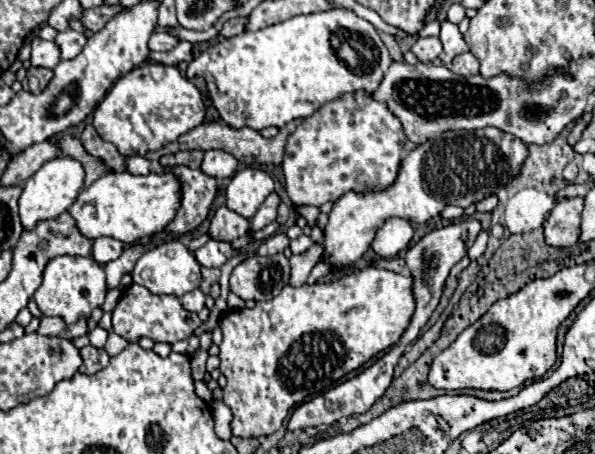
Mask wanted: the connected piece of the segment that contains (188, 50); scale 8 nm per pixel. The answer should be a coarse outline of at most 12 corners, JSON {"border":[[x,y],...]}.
{"border":[[180,42],[170,52],[150,52],[150,60],[176,66],[192,60],[192,44]]}

